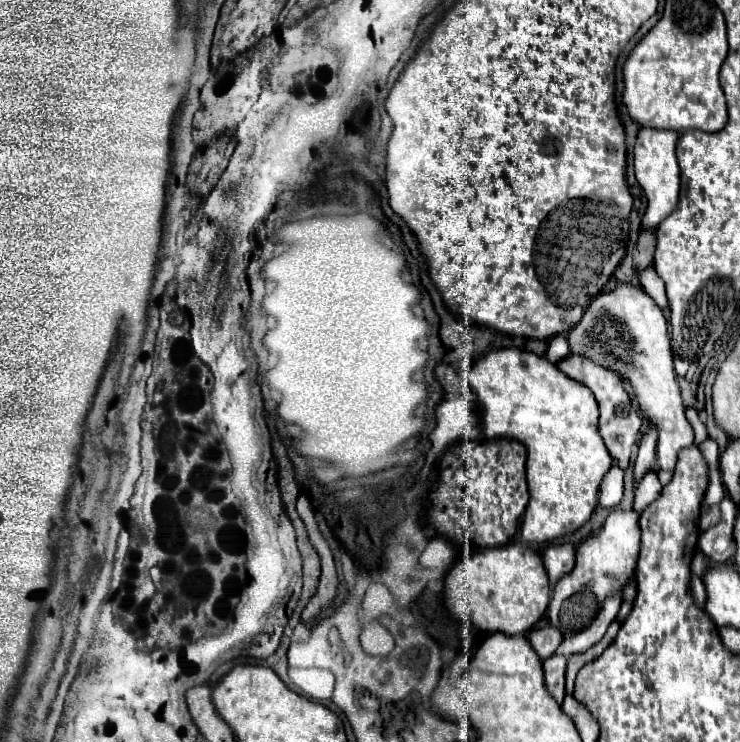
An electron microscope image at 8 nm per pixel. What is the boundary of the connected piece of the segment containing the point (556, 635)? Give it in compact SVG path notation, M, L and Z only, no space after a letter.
M554 626L540 628L540 630L532 630L532 632L528 634L528 638L530 638L532 648L536 650L536 654L538 654L542 660L550 658L550 656L556 652L556 648L560 646L560 642L562 642L562 634L560 634L560 630L554 628Z

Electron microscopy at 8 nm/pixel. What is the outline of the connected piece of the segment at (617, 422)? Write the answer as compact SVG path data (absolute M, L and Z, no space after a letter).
M568 354L566 358L562 358L558 364L556 364L566 376L574 378L576 382L588 386L592 390L592 394L596 396L598 400L598 406L600 406L600 436L604 438L604 444L610 452L610 456L614 458L614 462L626 470L628 464L630 464L630 454L632 454L632 446L638 442L638 436L640 436L640 428L642 428L642 414L640 410L636 410L636 406L632 404L632 398L628 394L628 390L624 388L624 382L622 382L622 376L620 372L616 370L610 370L610 368L604 368L584 356L578 356L578 354Z

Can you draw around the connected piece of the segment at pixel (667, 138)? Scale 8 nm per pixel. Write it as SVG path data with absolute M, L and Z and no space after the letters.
M642 128L638 132L636 146L634 146L634 168L636 168L636 180L648 198L648 208L642 218L642 230L656 228L670 214L670 210L674 210L674 206L678 204L680 168L678 168L678 160L674 154L676 140L678 140L678 134L674 130Z

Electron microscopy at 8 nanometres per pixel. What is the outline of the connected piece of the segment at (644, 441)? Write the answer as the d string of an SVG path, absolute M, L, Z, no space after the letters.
M648 426L638 444L638 458L636 458L636 466L634 466L636 480L640 480L642 470L646 470L646 466L650 466L652 460L656 460L656 430Z

